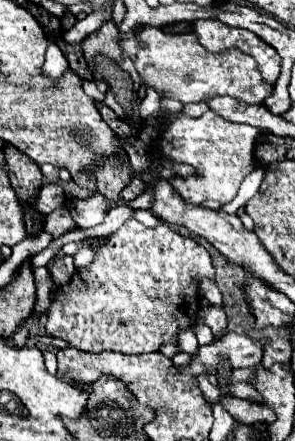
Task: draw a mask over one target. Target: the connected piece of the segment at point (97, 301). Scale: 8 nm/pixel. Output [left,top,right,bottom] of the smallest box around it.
[46,219,214,353]

